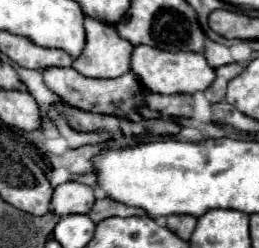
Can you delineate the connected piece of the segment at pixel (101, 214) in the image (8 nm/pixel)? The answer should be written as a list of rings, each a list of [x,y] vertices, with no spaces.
[[[110,198],[96,200],[94,208],[90,210],[90,218],[98,224],[98,222],[102,222],[104,218],[110,218],[110,216],[146,216],[146,212],[142,212],[142,210],[138,210],[138,208],[124,206],[124,204],[120,204],[120,202],[110,200]]]

